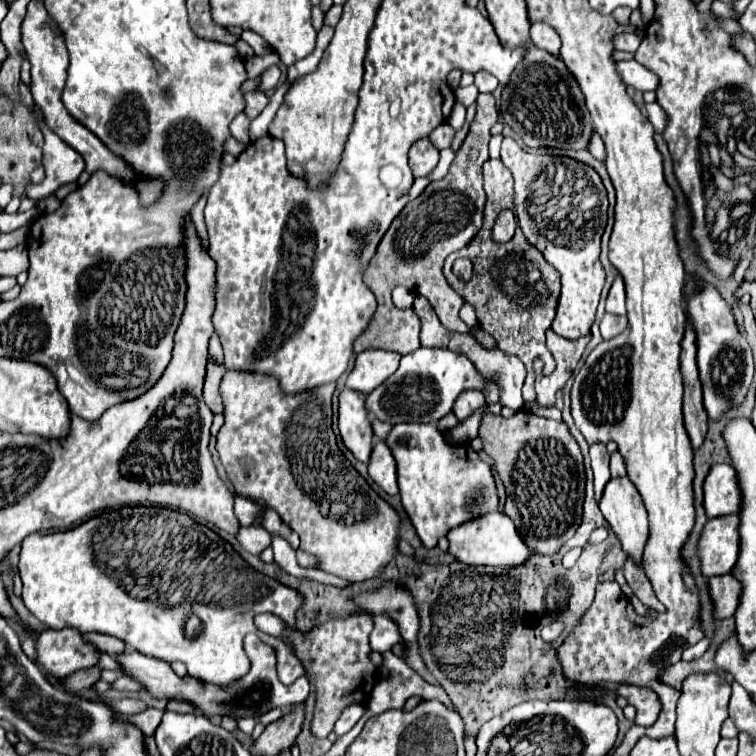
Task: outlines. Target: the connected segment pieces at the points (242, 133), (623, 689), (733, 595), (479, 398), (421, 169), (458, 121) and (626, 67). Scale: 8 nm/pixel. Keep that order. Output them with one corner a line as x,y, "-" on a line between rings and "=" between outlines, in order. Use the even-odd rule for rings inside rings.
238,114
238,116
232,120
232,124
230,124
230,134
232,134
238,142
242,142
242,144
248,144
248,142
250,142
250,138
248,138
248,124
250,124
250,120
248,120
244,114
=
620,686
616,690
616,696
622,696
616,700
620,708
623,709
627,704
632,704
636,708
638,726
652,726
656,722
660,712
660,700
652,690
636,688
636,686
=
732,574
712,576
708,578
708,592
712,598
712,614
714,618
730,618
734,616
738,604
738,580
=
464,390
456,402
454,402
454,408
452,412
456,414
456,418
462,422
470,412
474,412
476,408
480,408
484,404
484,394
478,392
478,390
=
420,138
410,148
410,168
414,176
430,174
438,164
438,148
430,138
=
456,102
454,104
454,108
452,108
452,114
450,114
450,118
448,118
448,122
458,130
462,124
464,124
464,116
466,116
466,110
464,110
464,106
460,104
460,102
=
630,60
630,62
618,62
618,76
620,80
640,92
646,90
656,90
658,86
658,78
654,78
654,74
650,74
650,70
646,70
644,66
638,66
638,62

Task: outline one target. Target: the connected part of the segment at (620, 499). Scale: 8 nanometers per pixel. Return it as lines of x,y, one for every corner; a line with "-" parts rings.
628,476
610,478
610,482
606,484
602,498
600,498
600,510
602,510
604,518
608,520
610,528
618,534
622,548
628,554
628,558
642,566
642,552
644,552
646,532
648,532
648,518
646,518
648,514
646,514
646,508
642,504
642,498
640,498
636,486
632,484
632,480

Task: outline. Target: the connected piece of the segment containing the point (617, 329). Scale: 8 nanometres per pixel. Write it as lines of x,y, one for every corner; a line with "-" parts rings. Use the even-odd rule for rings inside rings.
604,314
602,316
602,322
600,322
600,332
602,332
602,338
604,340
610,340
614,336
618,336
620,332
626,330
626,316
616,316
616,314

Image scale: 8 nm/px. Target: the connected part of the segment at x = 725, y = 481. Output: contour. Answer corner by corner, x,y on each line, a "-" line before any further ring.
712,464
702,484
704,510
708,518
736,514
740,506
740,494
736,486
736,474
730,464

